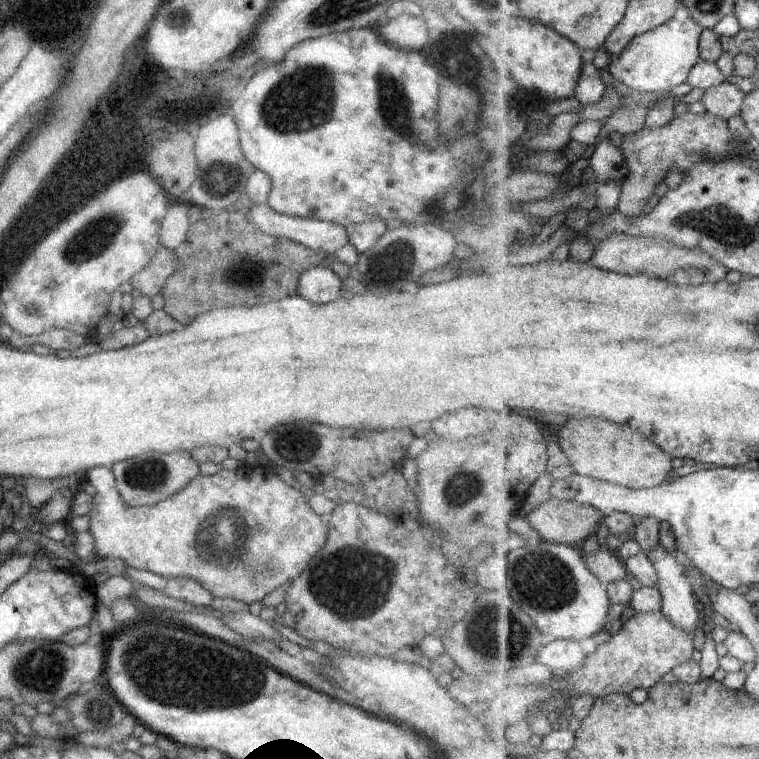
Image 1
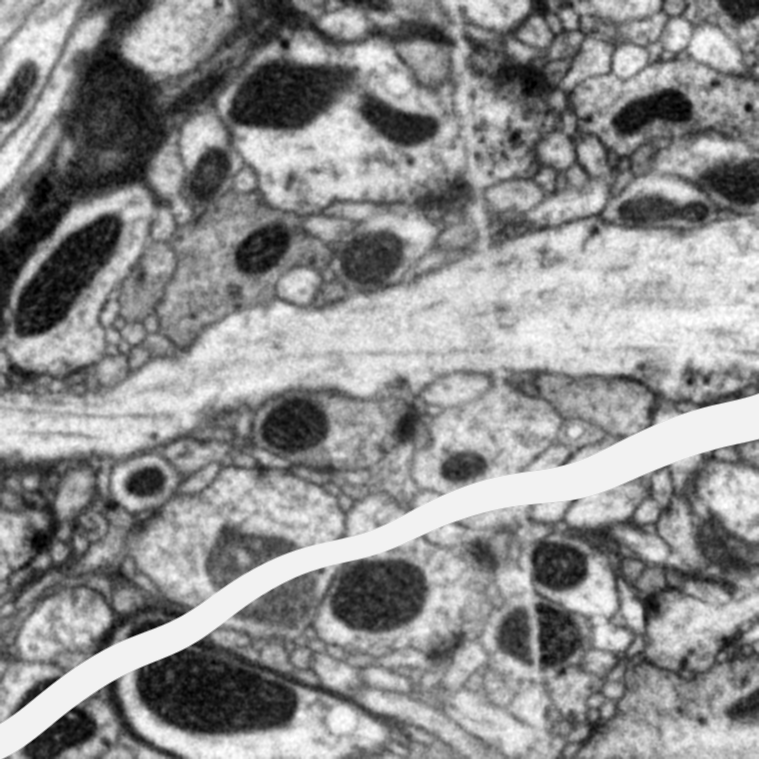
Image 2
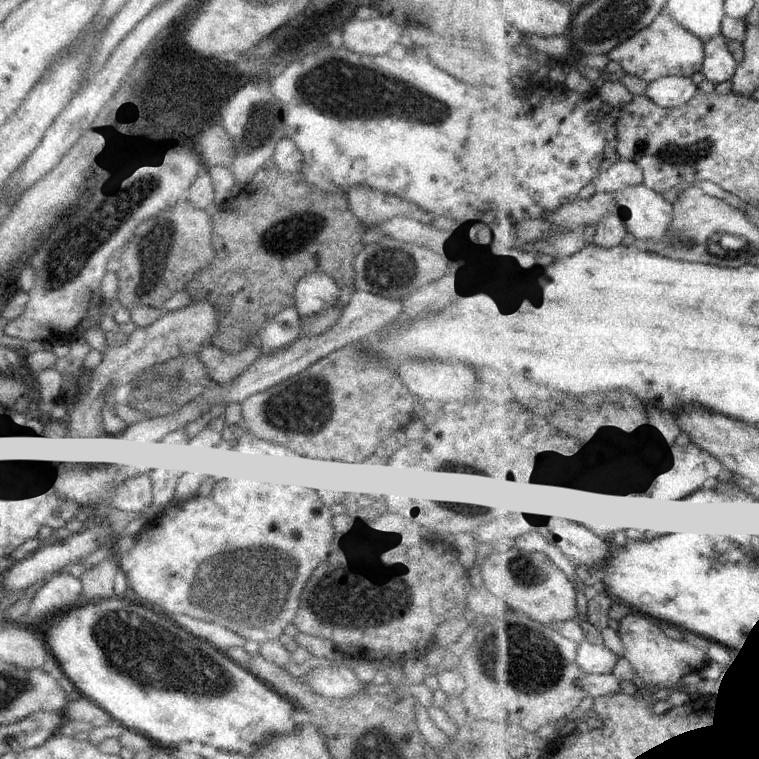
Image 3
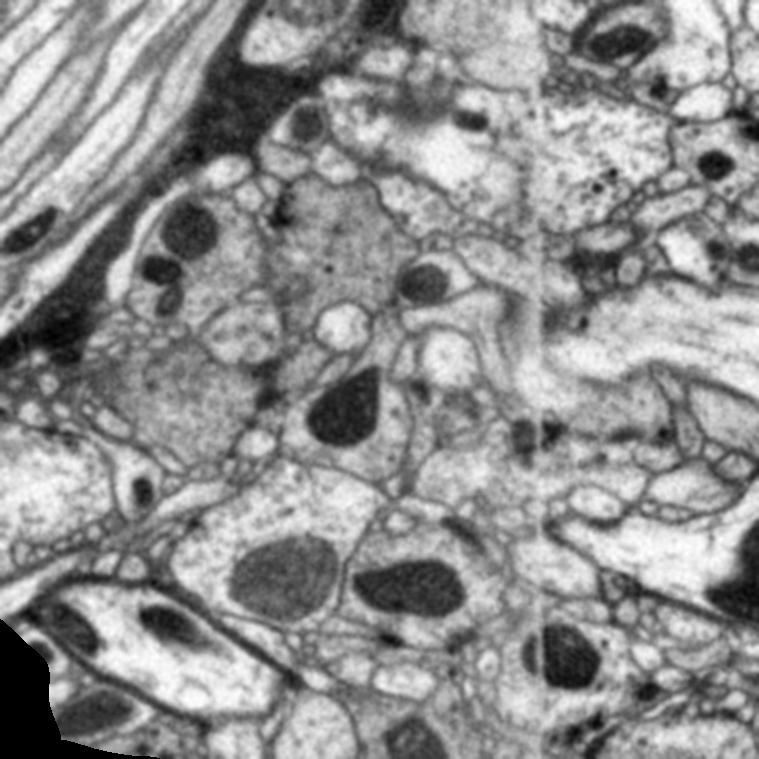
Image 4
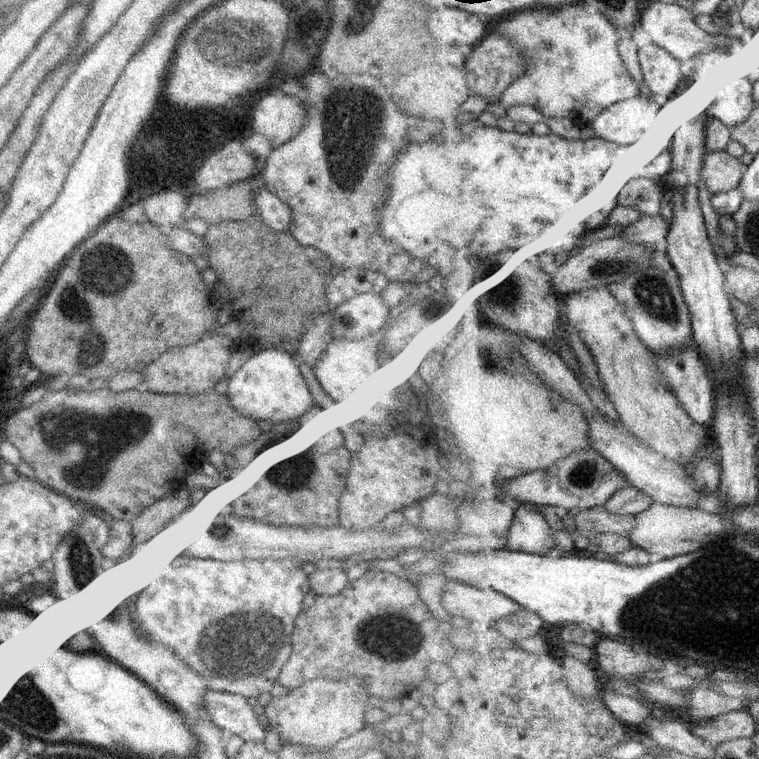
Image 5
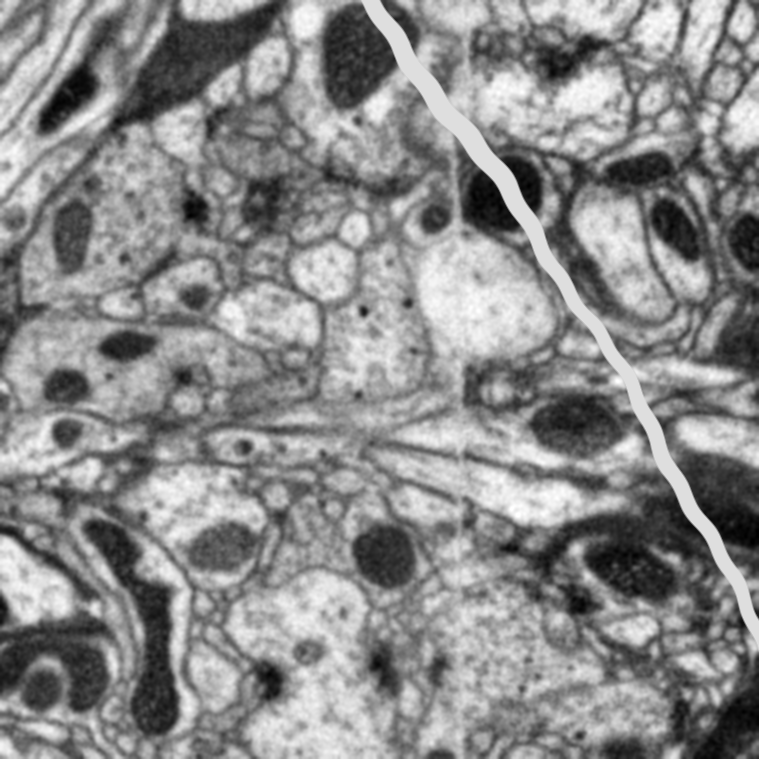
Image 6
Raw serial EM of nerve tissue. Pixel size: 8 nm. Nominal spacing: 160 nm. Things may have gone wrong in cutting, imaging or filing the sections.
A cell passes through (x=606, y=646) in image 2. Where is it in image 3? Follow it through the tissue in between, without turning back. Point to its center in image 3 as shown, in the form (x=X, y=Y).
(x=594, y=659)

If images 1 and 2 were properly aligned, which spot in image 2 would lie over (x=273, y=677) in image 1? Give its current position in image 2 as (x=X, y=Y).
(x=311, y=696)

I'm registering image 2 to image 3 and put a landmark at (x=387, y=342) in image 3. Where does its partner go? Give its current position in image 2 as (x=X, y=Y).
(x=377, y=339)

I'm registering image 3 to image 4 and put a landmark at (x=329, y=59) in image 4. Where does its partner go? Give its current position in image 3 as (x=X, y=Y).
(x=297, y=44)

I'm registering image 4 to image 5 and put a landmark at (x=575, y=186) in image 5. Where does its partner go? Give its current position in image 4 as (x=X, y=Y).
(x=656, y=157)

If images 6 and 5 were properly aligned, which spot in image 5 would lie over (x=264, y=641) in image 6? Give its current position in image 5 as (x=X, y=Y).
(x=293, y=736)

